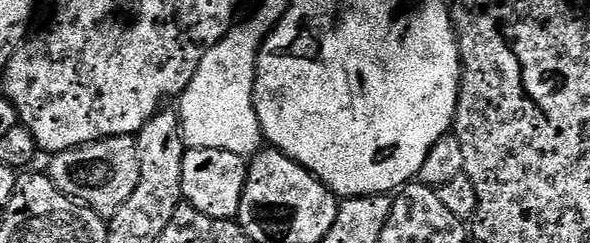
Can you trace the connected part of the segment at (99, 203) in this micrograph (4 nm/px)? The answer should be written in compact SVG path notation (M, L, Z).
M133 137L105 138L99 142L89 142L83 146L77 146L71 150L65 150L60 154L55 154L49 159L50 170L48 177L64 192L69 198L73 198L82 203L92 212L96 212L101 218L111 219L128 204L128 196L136 192L136 184L140 184L140 156L138 155L138 143Z

